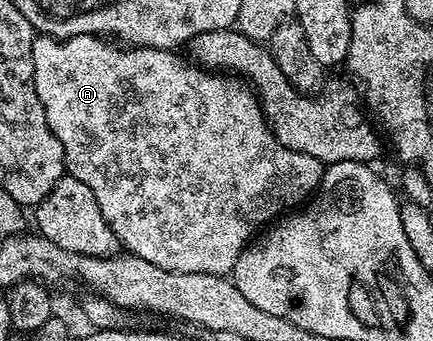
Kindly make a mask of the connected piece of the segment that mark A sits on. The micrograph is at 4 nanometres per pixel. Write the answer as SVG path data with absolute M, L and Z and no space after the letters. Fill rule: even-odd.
M39 34L33 42L33 78L37 98L41 98L49 130L57 134L57 142L61 142L63 147L66 171L77 178L77 182L85 182L85 186L93 190L93 198L97 198L97 206L101 206L105 222L109 222L113 234L117 234L120 245L130 255L145 258L145 262L153 262L153 266L161 266L161 270L230 277L235 271L237 258L252 243L256 235L255 228L262 229L288 210L298 209L318 189L325 166L318 156L289 150L271 133L271 125L263 115L259 97L242 79L200 68L186 59L183 61L179 54L178 51L165 48L116 46L110 39L101 36L74 36L68 40L56 40L54 36Z

